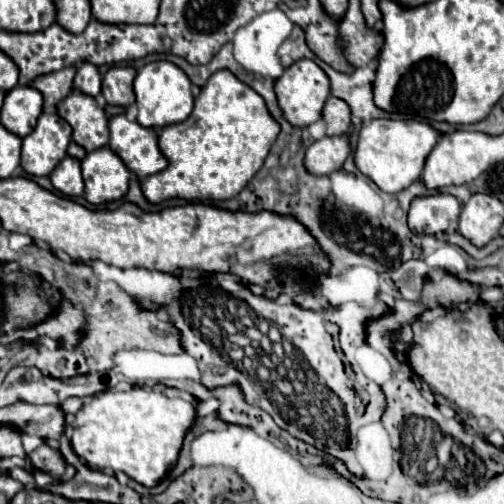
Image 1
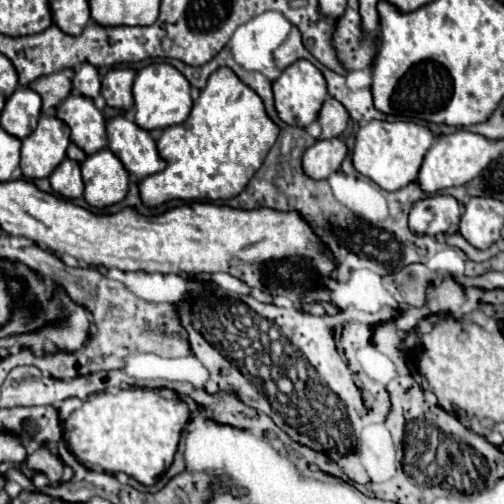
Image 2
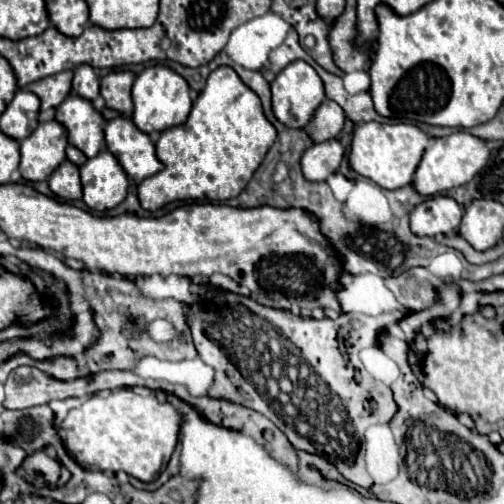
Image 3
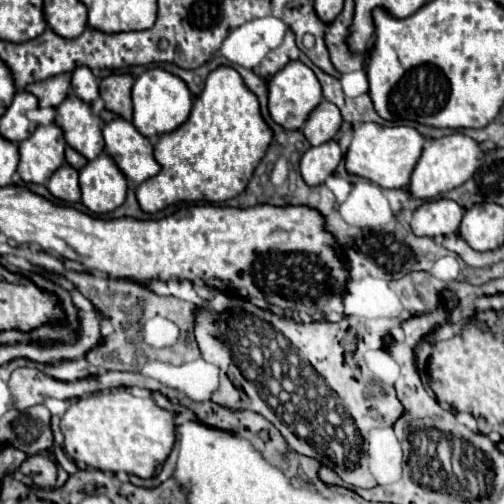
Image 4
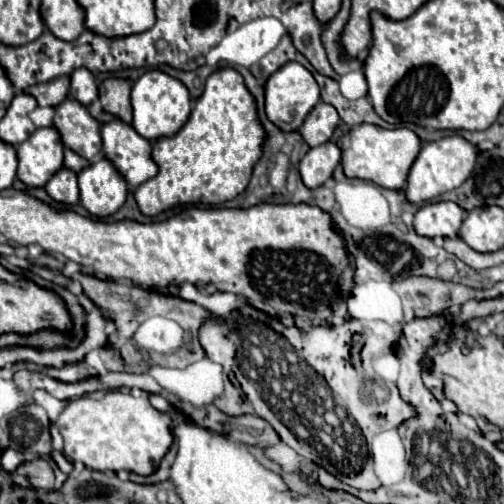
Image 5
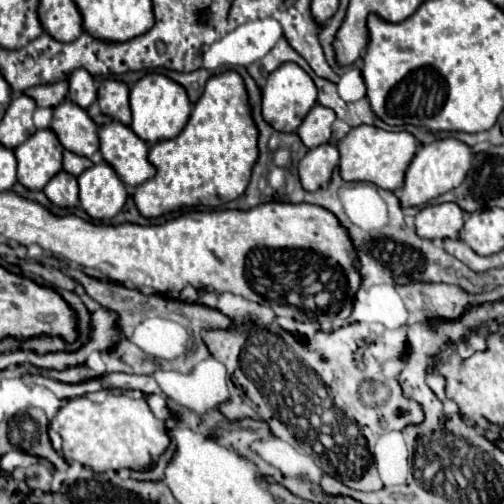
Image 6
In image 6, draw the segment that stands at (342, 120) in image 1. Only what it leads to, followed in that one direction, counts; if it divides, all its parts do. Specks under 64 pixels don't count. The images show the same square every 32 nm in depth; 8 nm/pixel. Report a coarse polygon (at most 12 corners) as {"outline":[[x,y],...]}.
{"outline":[[316,104],[298,128],[304,146],[316,148],[332,136],[336,114]]}

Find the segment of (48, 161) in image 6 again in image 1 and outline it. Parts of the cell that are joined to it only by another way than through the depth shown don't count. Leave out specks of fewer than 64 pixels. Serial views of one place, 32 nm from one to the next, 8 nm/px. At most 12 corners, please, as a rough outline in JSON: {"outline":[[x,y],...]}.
{"outline":[[42,114],[22,138],[20,166],[48,176],[66,156],[72,128]]}

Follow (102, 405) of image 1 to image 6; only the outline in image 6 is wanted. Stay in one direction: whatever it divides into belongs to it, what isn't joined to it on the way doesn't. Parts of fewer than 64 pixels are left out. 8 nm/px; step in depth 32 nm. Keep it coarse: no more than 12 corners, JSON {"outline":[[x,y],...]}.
{"outline":[[101,390],[50,420],[64,460],[144,470],[170,444],[146,400]]}

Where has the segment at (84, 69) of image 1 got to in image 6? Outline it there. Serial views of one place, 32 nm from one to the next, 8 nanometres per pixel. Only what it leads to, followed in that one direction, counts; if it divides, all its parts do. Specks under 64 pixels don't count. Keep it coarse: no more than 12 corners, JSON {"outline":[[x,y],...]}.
{"outline":[[84,68],[70,76],[70,100],[86,110],[96,102],[94,78]]}

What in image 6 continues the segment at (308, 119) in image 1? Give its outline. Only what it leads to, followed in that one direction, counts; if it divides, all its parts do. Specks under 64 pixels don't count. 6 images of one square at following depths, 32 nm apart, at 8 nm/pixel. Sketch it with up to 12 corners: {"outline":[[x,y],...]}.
{"outline":[[286,62],[262,86],[262,118],[294,132],[318,90]]}

